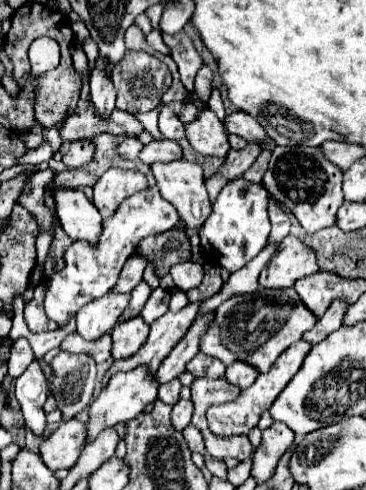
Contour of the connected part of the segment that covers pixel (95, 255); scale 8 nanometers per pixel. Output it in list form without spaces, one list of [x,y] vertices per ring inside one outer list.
[[[149,187],[147,191],[125,199],[119,205],[117,213],[111,219],[103,221],[103,231],[97,247],[89,247],[89,243],[73,243],[65,251],[65,269],[51,275],[51,285],[45,295],[45,313],[49,315],[49,319],[67,325],[71,313],[77,313],[85,303],[105,295],[115,287],[123,263],[133,255],[137,243],[143,237],[169,231],[171,227],[175,227],[177,219],[179,215],[175,207],[169,205],[169,201],[161,199],[157,187]]]

